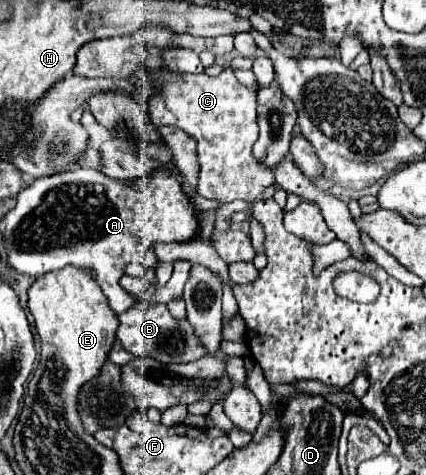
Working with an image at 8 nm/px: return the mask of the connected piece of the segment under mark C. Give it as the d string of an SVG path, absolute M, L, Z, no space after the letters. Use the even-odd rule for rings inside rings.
M225 67L217 77L209 77L205 73L180 74L167 70L151 75L161 81L161 93L147 105L151 111L151 123L155 127L179 127L197 141L197 193L221 203L231 203L235 199L259 199L263 191L275 183L275 177L271 169L253 157L253 143L259 137L255 93L241 85L229 67Z

